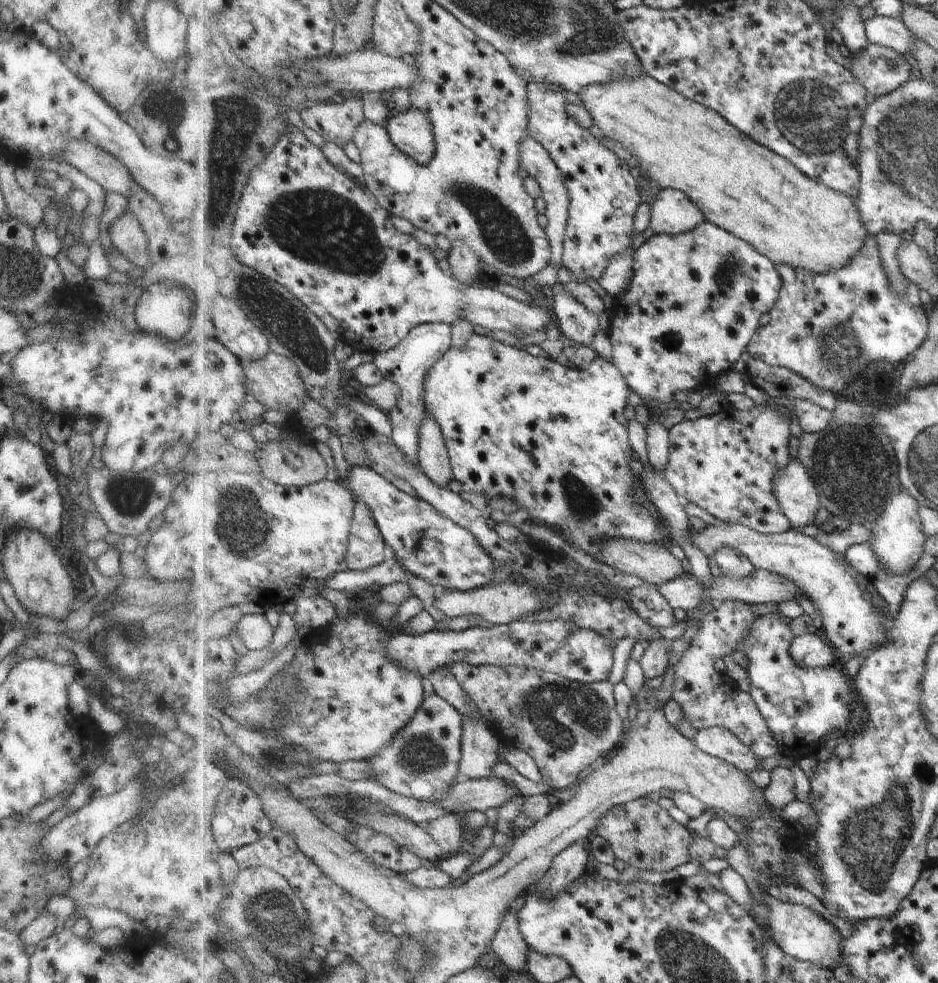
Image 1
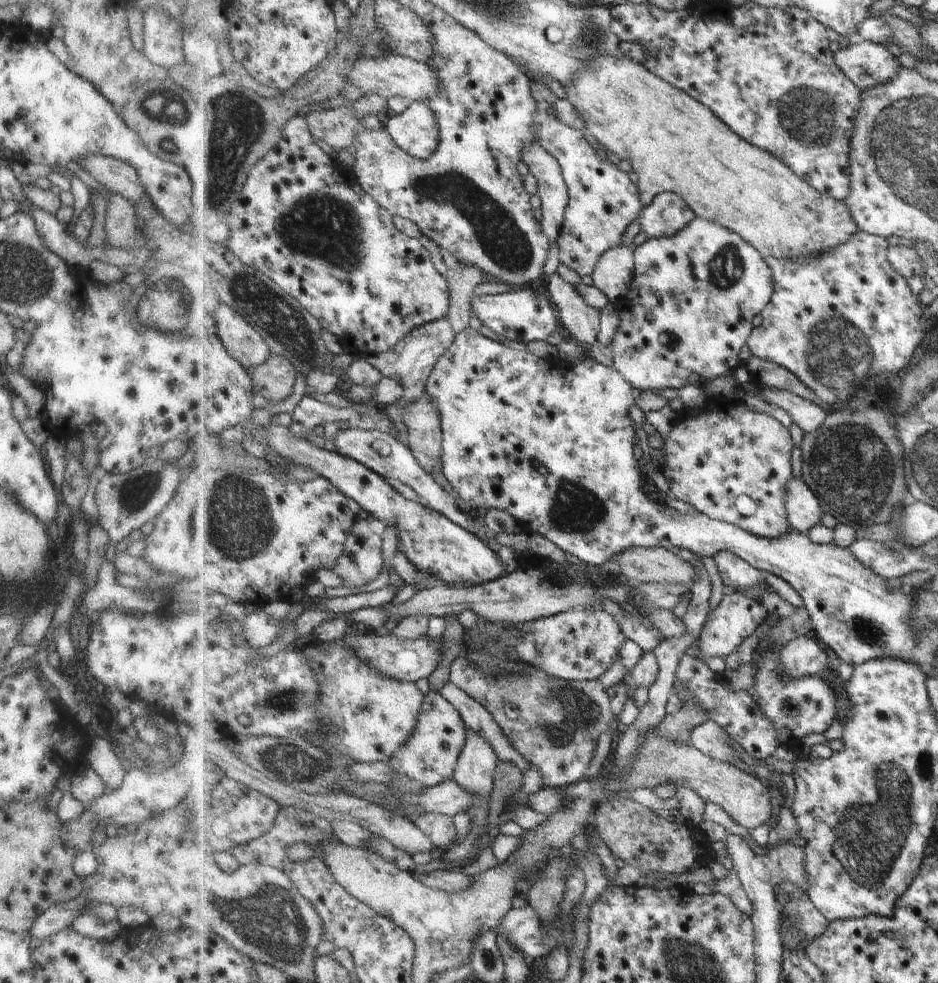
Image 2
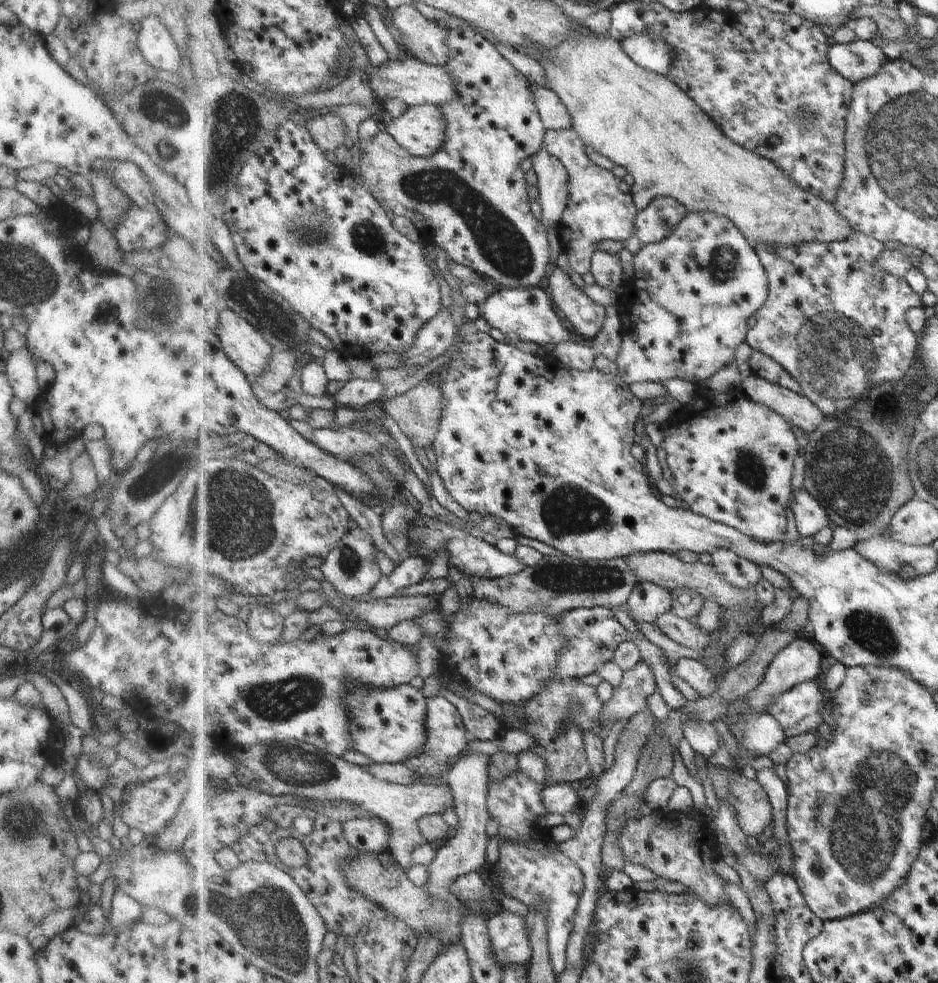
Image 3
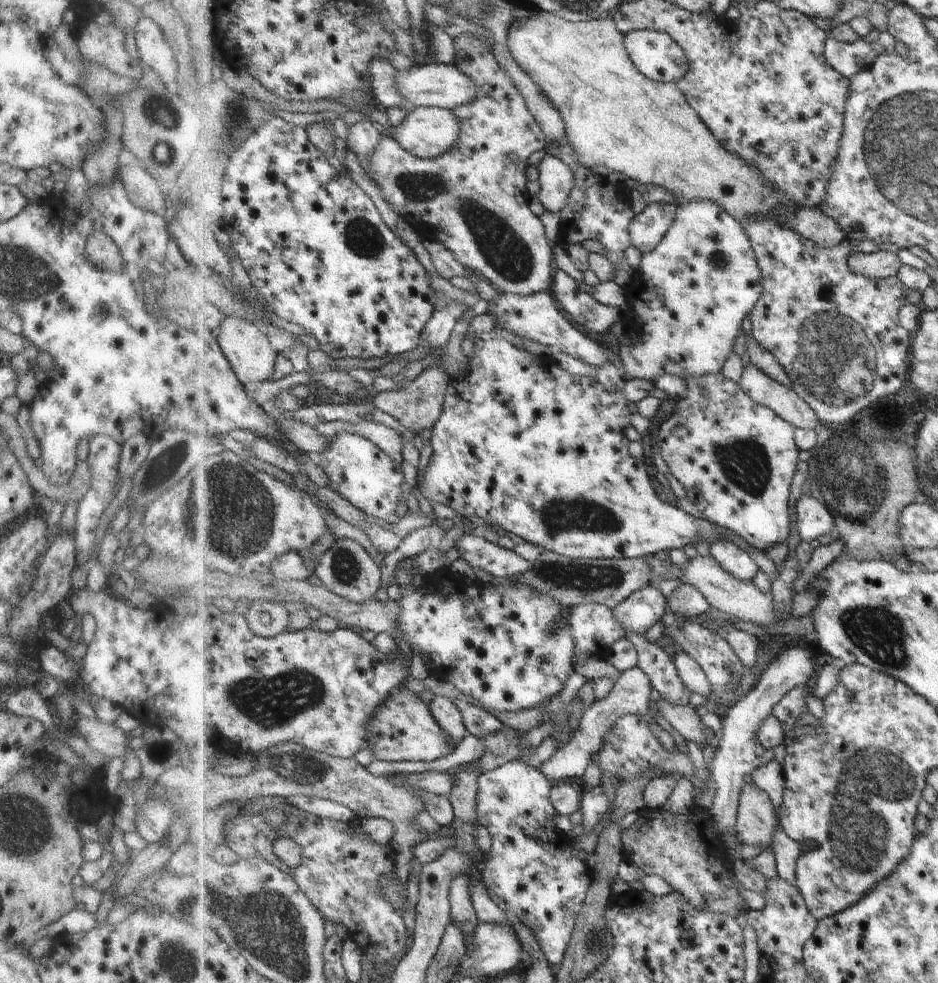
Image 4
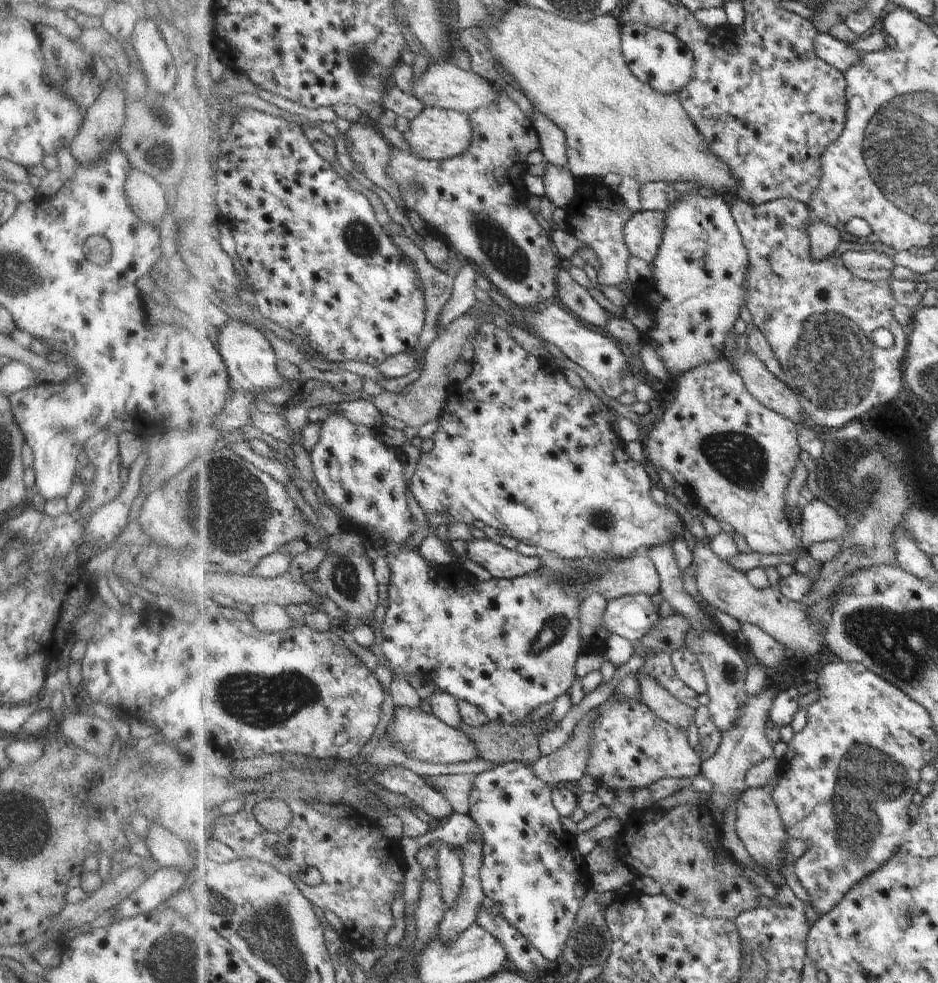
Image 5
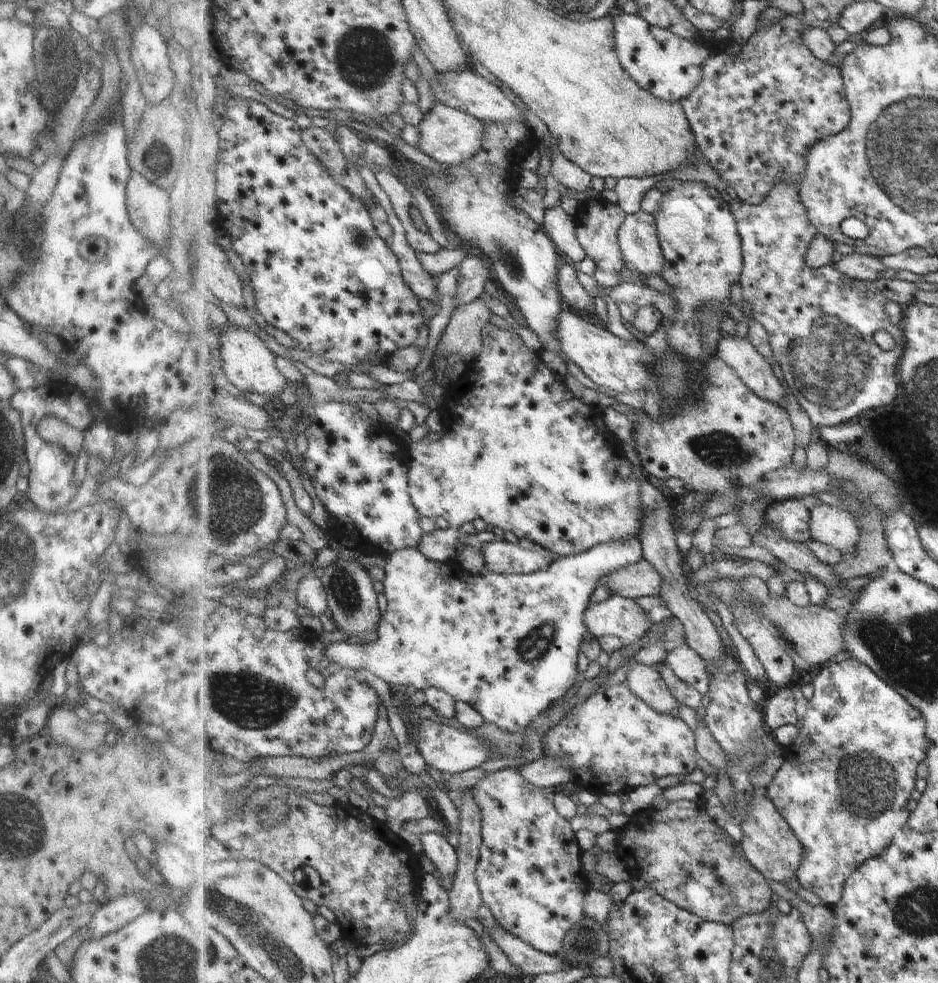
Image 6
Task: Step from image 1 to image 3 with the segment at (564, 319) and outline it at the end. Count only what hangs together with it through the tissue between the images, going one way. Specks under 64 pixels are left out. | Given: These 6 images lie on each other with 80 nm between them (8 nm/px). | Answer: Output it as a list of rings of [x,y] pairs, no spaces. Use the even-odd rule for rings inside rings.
[[[558,268],[549,271],[548,286],[553,302],[563,312],[574,332],[593,340],[605,322],[605,307],[591,300]]]

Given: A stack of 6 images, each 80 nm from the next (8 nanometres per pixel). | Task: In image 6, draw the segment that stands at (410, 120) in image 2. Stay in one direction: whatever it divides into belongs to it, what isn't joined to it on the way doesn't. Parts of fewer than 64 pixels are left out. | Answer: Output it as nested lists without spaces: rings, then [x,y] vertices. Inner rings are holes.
[[[437,103],[432,110],[428,110],[415,128],[420,132],[419,150],[449,167],[466,163],[476,155],[484,147],[484,138],[488,135],[487,125],[482,120],[443,103]]]

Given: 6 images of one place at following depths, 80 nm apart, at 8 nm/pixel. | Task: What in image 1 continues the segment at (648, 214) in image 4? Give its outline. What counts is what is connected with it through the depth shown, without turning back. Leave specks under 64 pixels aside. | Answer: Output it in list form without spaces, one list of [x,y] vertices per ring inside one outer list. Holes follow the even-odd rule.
[[[665,189],[651,206],[649,227],[655,235],[678,235],[694,231],[707,222],[703,211],[684,192]]]

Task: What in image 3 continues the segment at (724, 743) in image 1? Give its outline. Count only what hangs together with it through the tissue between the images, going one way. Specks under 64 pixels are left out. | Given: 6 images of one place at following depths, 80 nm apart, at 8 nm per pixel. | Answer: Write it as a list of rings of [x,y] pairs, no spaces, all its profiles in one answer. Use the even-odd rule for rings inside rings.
[[[690,717],[682,727],[694,752],[701,754],[705,760],[715,756],[722,739],[712,723]]]

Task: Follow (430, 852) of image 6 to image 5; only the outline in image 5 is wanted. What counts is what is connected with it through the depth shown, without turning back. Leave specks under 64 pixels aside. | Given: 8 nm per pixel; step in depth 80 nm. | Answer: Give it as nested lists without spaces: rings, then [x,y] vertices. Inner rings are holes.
[[[441,841],[431,842],[437,850],[438,867],[447,908],[455,909],[464,893],[464,864],[462,858],[449,844]]]

